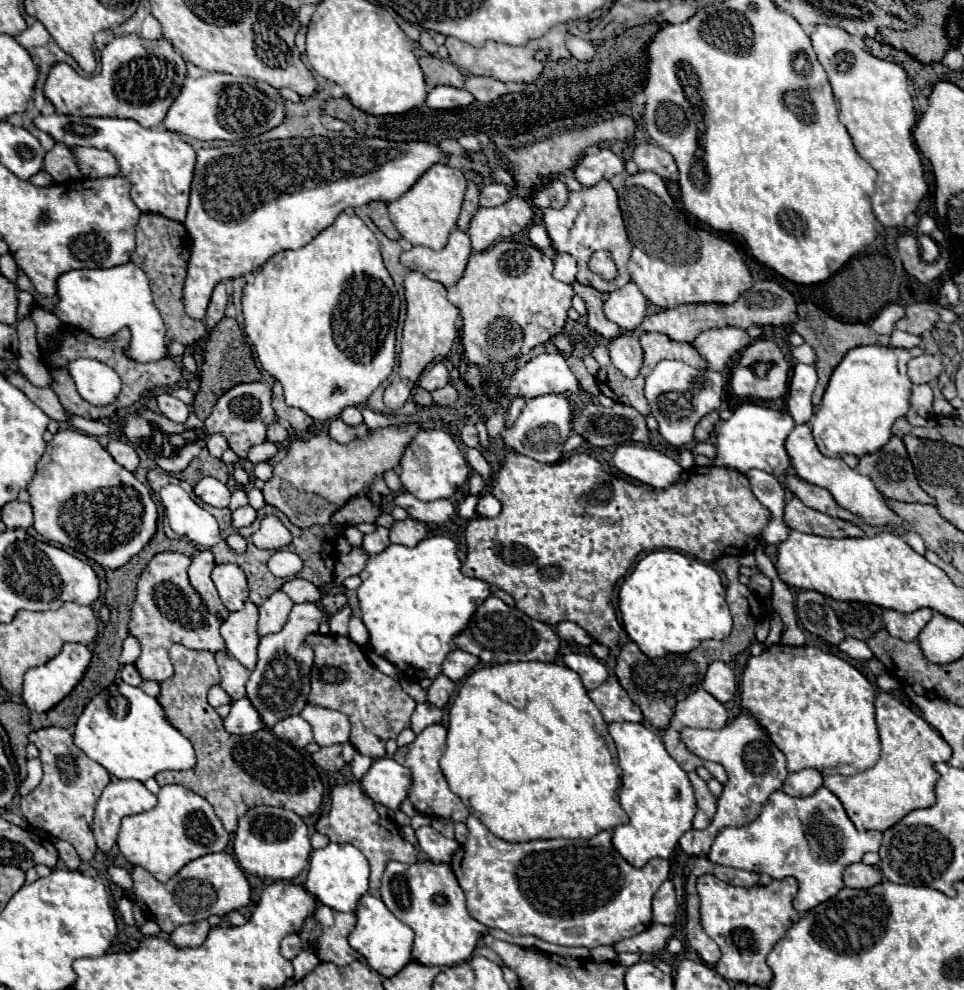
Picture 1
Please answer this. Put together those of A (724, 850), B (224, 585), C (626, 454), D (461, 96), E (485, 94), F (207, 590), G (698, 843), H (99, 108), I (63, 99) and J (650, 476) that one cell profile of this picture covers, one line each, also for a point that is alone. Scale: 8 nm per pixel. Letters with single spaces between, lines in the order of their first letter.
A
B
C J
D
E
F
G
H I

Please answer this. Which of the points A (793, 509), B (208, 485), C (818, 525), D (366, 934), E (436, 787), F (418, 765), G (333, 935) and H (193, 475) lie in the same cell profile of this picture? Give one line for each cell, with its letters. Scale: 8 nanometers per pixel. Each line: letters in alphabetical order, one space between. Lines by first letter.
A C
B
D
E F
G
H

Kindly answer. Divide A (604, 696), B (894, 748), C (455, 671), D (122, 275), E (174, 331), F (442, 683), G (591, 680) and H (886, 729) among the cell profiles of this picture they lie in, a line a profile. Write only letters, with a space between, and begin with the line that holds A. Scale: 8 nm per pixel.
A
B H
C
D
E
F
G

